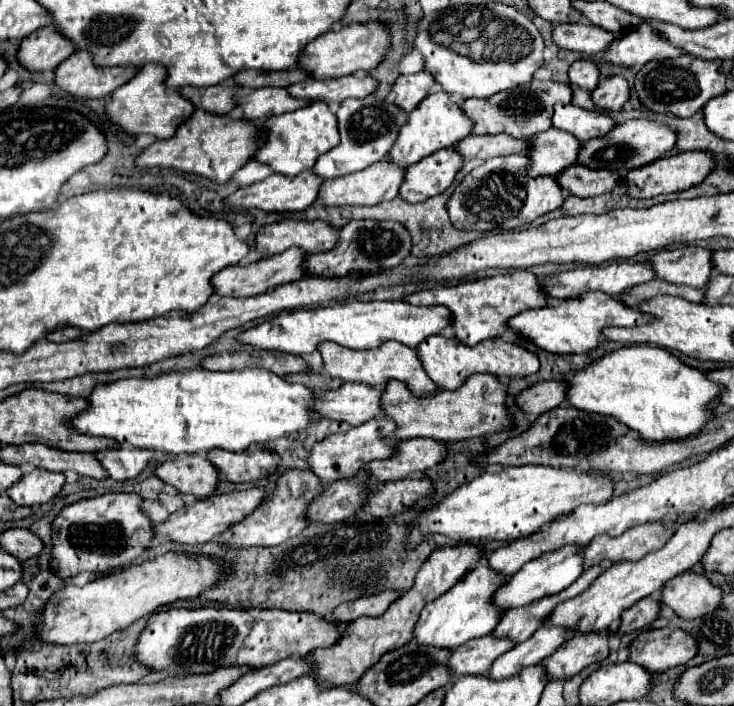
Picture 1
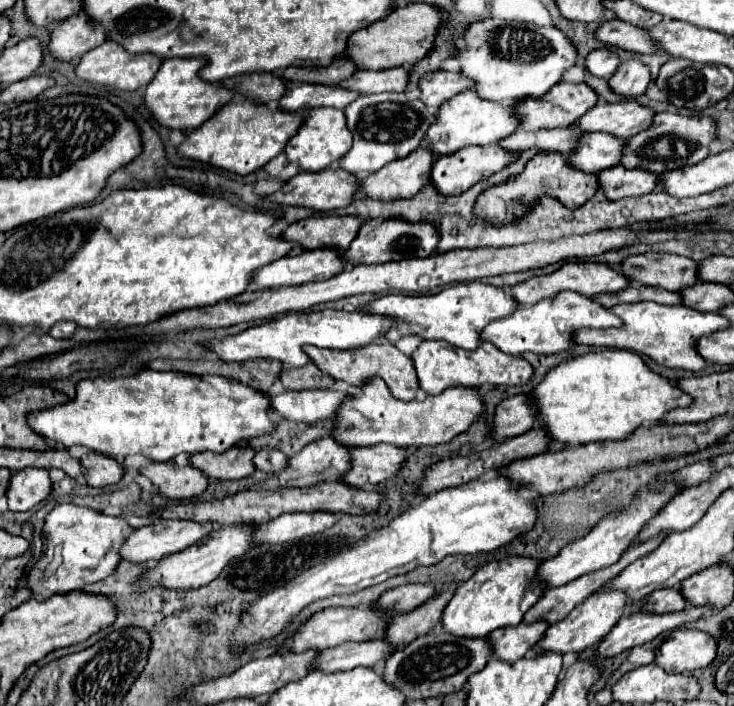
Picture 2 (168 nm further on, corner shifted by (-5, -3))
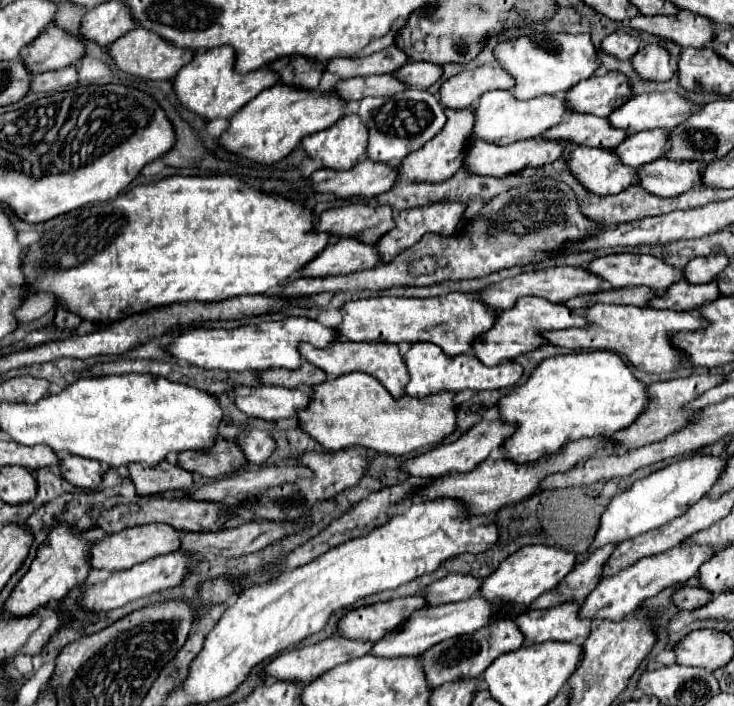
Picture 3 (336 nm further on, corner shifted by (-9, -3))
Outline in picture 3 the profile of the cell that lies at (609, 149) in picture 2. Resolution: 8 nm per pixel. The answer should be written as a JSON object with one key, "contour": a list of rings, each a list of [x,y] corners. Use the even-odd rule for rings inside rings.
{"contour":[[[662,129],[640,131],[640,133],[628,135],[612,151],[616,153],[616,157],[622,163],[626,163],[628,167],[634,167],[636,169],[636,167],[640,167],[644,163],[650,163],[650,161],[660,159],[666,143],[668,143],[668,135]]]}

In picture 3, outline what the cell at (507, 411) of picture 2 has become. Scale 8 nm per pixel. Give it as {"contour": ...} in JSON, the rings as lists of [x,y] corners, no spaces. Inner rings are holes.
{"contour":[[[492,419],[492,421],[480,421],[478,425],[474,425],[470,431],[466,431],[458,441],[448,443],[448,445],[438,445],[414,459],[408,459],[402,465],[402,471],[414,475],[414,477],[424,477],[424,479],[434,479],[434,477],[442,477],[450,471],[454,473],[466,473],[476,469],[476,465],[480,465],[494,447],[500,447],[508,437],[512,437],[516,431],[516,427],[512,423],[506,423],[502,419]]]}

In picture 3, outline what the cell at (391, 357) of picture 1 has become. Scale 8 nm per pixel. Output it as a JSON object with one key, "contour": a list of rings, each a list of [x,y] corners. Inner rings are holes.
{"contour":[[[336,341],[326,349],[318,349],[310,343],[300,343],[300,353],[306,361],[310,361],[312,365],[320,367],[326,371],[328,379],[346,375],[346,373],[354,373],[354,371],[362,371],[362,373],[370,373],[374,375],[382,385],[388,387],[388,391],[394,397],[402,397],[406,393],[406,385],[408,385],[408,369],[404,363],[404,357],[400,355],[398,345],[392,343],[352,343],[352,341]]]}

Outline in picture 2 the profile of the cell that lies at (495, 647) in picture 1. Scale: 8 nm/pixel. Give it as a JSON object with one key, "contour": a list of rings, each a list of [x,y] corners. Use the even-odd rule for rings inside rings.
{"contour":[[[538,621],[538,623],[520,623],[518,627],[502,627],[490,633],[490,641],[494,645],[494,657],[504,661],[518,661],[522,659],[530,649],[538,645],[538,641],[544,637],[550,623]]]}

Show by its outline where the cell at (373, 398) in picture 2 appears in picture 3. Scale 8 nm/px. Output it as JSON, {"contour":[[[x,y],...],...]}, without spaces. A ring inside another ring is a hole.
{"contour":[[[350,373],[318,385],[310,407],[298,415],[298,421],[310,437],[330,451],[360,445],[378,453],[406,455],[414,449],[436,445],[448,437],[456,429],[456,409],[452,391],[422,399],[408,395],[396,399],[372,375]]]}

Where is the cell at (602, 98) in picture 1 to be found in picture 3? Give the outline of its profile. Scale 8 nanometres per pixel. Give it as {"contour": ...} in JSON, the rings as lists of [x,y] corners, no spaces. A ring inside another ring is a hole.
{"contour":[[[646,45],[632,57],[634,71],[644,81],[668,81],[674,71],[670,69],[670,55],[660,45]]]}

